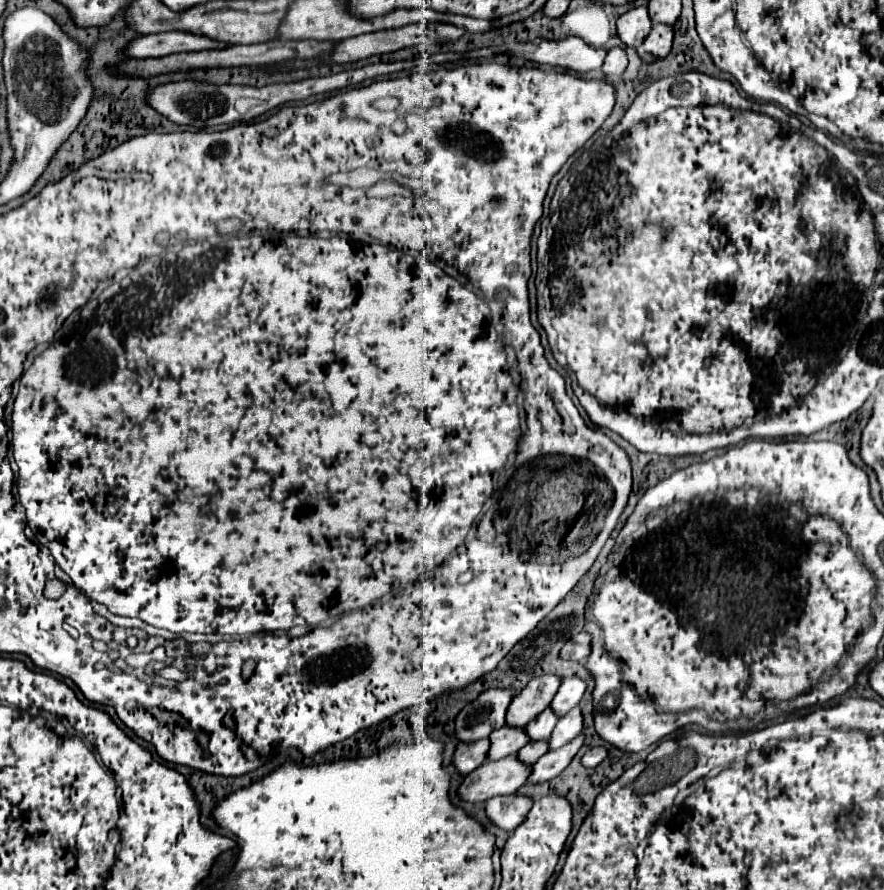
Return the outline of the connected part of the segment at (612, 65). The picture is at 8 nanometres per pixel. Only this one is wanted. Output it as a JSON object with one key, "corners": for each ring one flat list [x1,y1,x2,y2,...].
{"corners":[[613,47,607,53,601,71,605,75,609,75,609,77,617,77,617,75,621,75,625,71,625,67,627,67,627,53,625,53,625,49,623,47]]}

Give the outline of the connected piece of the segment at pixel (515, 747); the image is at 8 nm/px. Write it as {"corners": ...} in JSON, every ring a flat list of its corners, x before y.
{"corners":[[505,725,503,729,497,729,495,733,491,733,489,741,491,741,491,749,489,749,489,757,487,759,495,761,495,759,503,759,507,755,515,755,531,739,527,737,525,729]]}

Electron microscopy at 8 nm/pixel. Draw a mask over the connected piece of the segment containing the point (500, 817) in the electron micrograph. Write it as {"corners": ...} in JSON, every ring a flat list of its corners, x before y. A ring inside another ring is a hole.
{"corners":[[515,793,515,795,499,795,499,797,489,799,485,809,487,809,489,819,497,827,511,833,523,821,523,817,529,813,531,807,533,807,531,797]]}

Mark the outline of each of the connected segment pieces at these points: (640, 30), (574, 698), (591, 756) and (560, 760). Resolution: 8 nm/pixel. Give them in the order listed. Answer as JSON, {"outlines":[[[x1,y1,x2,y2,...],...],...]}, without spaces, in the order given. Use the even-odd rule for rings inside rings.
{"outlines":[[[645,5,633,7,633,9,629,9,625,15,621,15,617,19,619,39,627,47,637,49,645,41,649,31,651,31,651,19,649,19,649,13,647,13]],[[567,677,563,679,555,699,551,701,551,709,563,717,567,711,571,711,575,705,579,705,583,693,587,689,587,683,581,677]],[[593,747,591,751,587,751,587,753,583,755,581,763,583,763,585,767,597,767,601,761,607,759,607,755,609,755,609,749,607,749,607,747]],[[579,733,579,737,575,737,567,745,545,753,545,757,541,757,533,765,533,773,529,777,529,783,543,783,543,781,557,777,571,763,571,759,577,755,577,751,583,747,583,743,585,743,585,733]]]}

